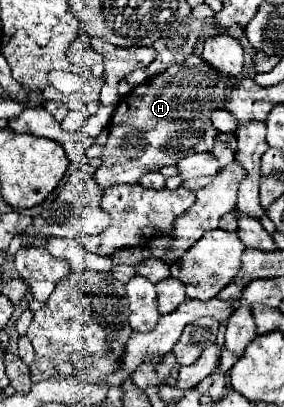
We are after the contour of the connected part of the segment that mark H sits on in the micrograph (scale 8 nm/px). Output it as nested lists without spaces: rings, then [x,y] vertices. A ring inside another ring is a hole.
[[[189,55],[183,65],[171,65],[159,77],[137,85],[127,97],[123,97],[109,123],[109,139],[101,151],[101,167],[95,171],[95,181],[101,189],[119,183],[137,183],[145,173],[157,171],[163,165],[175,165],[179,159],[191,153],[209,151],[215,145],[217,131],[211,125],[211,113],[225,107],[225,97],[229,95],[229,77],[221,77],[213,67],[203,63],[201,57]]]

